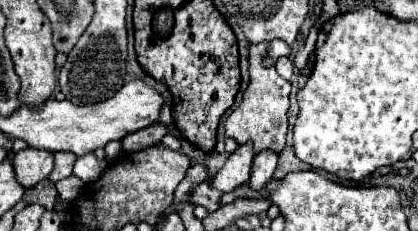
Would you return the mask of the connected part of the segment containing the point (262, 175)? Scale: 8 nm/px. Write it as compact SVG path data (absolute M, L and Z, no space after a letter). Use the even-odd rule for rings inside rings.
M265 149L259 155L255 155L253 169L251 169L251 179L249 179L249 185L253 189L263 189L265 183L273 177L273 171L277 167L277 159L279 159L279 155L271 149Z

